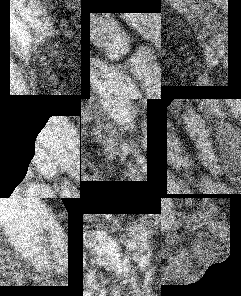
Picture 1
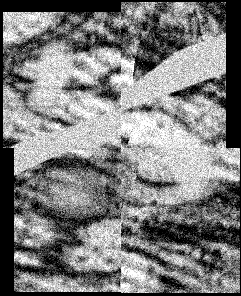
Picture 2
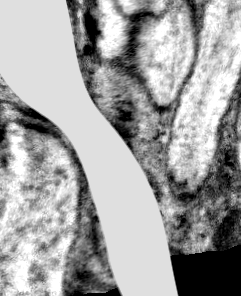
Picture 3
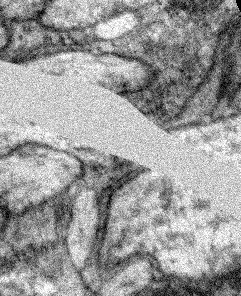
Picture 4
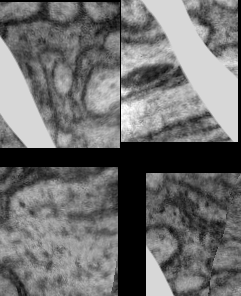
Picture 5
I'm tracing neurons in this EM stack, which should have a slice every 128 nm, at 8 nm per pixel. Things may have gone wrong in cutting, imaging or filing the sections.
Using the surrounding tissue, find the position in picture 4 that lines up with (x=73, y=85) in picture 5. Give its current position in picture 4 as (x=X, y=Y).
(x=77, y=285)

